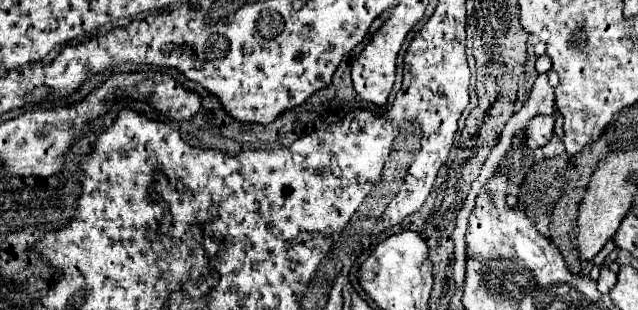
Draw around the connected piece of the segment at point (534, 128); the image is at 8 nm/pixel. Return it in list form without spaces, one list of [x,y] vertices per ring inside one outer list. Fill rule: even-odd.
[[[550,115],[532,117],[530,123],[524,127],[524,145],[528,149],[544,147],[552,137],[552,127],[554,127],[554,117]]]

